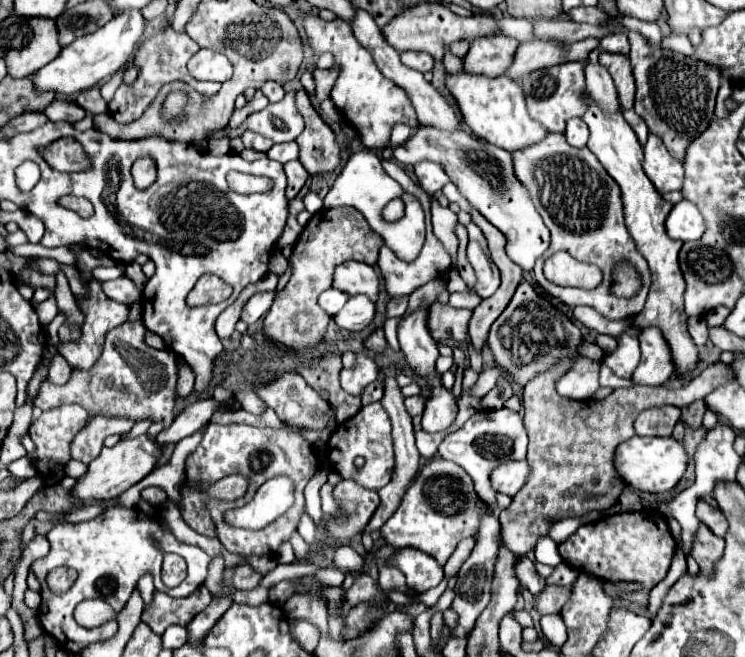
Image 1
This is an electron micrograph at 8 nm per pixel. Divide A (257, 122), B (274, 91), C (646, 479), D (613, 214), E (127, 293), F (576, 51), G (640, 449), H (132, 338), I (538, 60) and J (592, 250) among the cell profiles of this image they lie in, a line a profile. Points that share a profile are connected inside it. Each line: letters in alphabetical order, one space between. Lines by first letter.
A
B
C G
D J
E
F I
H

